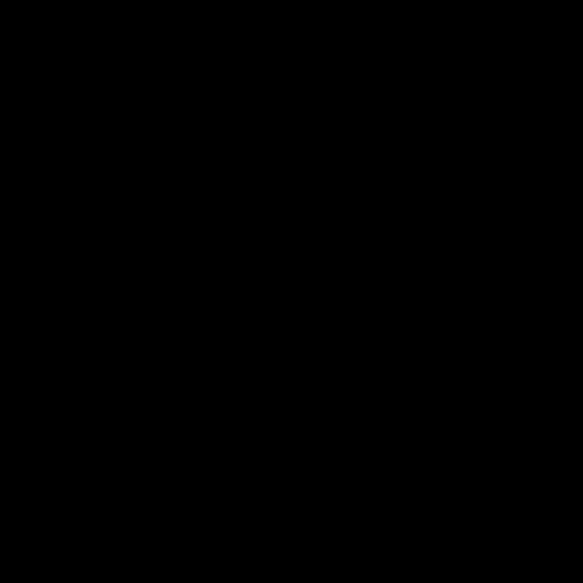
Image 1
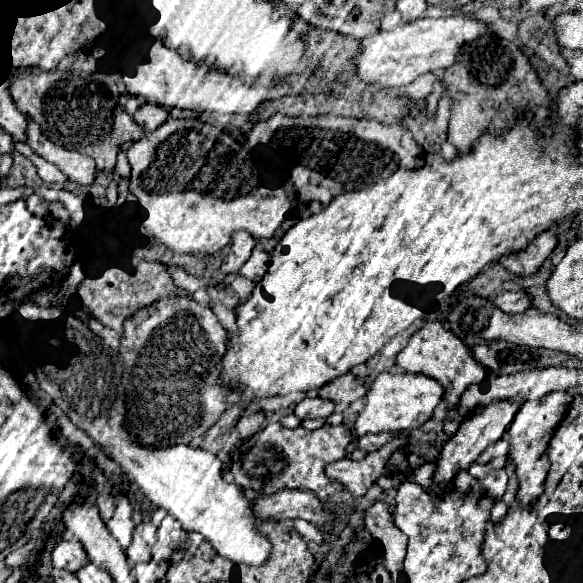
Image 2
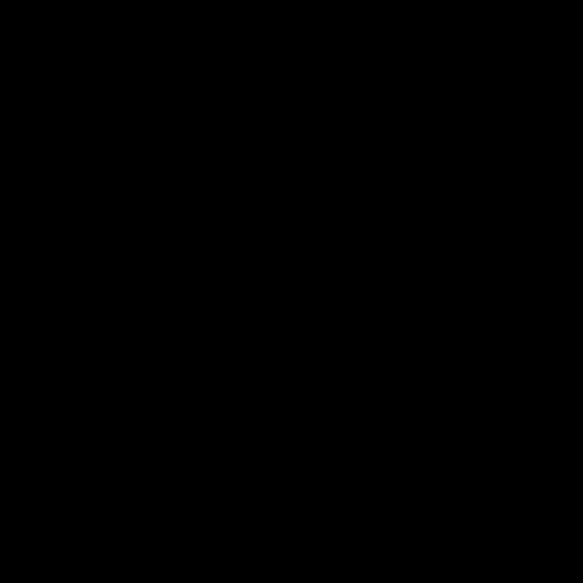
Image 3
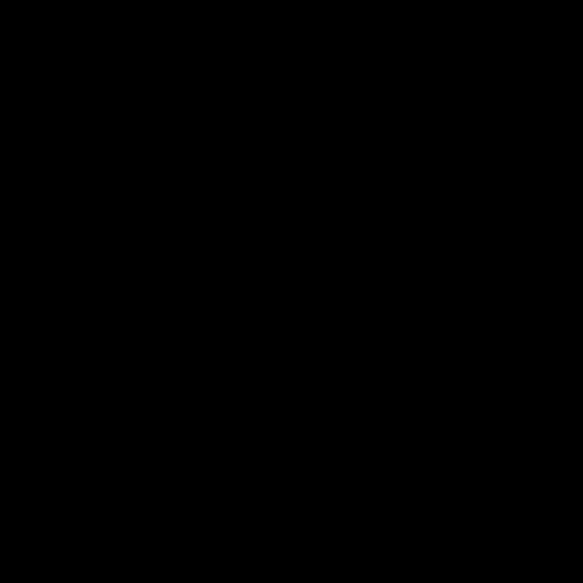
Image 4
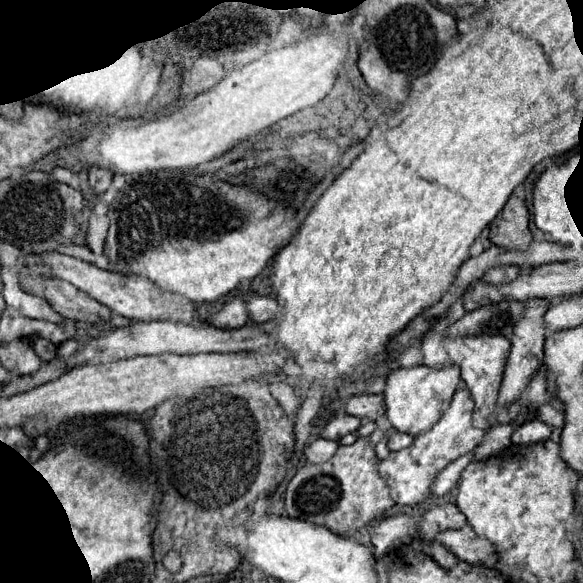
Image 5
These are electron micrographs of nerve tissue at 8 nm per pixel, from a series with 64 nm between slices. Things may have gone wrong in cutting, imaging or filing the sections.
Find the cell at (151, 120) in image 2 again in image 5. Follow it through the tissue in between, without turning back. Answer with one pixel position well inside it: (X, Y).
(101, 179)

